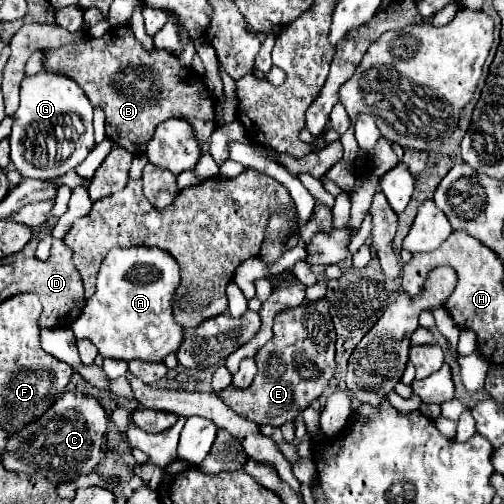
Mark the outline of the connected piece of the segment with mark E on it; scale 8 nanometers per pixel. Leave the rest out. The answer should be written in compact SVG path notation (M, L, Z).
M321 298L319 302L305 302L303 306L279 314L279 318L275 318L271 342L267 342L255 354L255 358L257 358L257 376L253 384L247 390L225 388L223 392L219 392L219 396L231 410L247 418L249 422L269 424L273 428L279 428L285 422L293 422L311 402L315 402L325 392L335 372L335 330L329 316L329 304Z

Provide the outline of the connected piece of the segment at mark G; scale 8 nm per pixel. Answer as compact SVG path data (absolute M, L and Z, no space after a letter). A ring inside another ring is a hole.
M39 72L21 82L21 104L9 136L11 162L23 178L51 180L67 174L93 150L93 106L83 90L67 76Z

